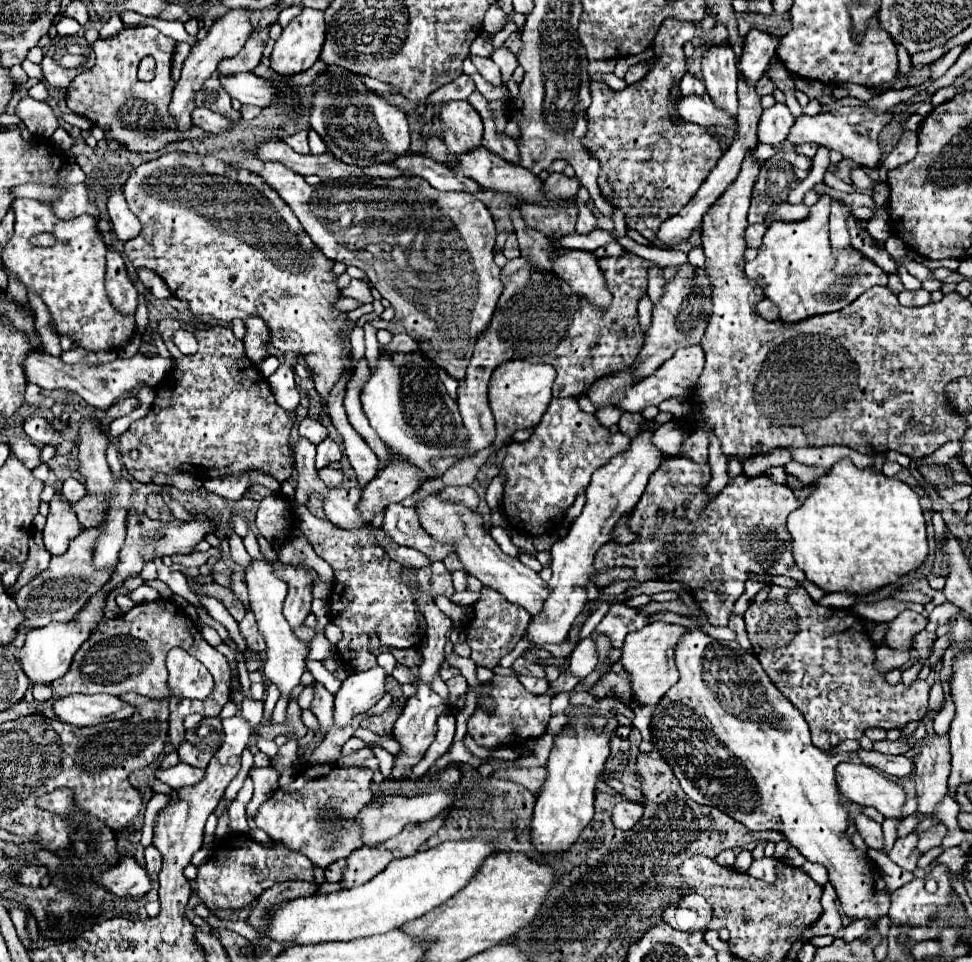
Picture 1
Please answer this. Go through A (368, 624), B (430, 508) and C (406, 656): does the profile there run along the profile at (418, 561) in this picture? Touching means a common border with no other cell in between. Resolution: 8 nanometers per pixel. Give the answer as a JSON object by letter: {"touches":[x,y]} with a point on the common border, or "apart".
{"A":{"touches":[404,567]},"B":"apart","C":"apart"}

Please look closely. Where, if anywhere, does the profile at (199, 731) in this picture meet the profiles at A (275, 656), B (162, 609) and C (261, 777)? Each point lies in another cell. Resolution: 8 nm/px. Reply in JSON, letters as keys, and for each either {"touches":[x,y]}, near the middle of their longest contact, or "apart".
{"A":"apart","B":{"touches":[210,716]},"C":"apart"}

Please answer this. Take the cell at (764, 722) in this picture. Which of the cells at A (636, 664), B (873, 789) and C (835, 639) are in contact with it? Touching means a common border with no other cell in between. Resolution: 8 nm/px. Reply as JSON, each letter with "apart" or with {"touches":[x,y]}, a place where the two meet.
{"A":{"touches":[675,666]},"B":{"touches":[836,782]},"C":{"touches":[789,702]}}

